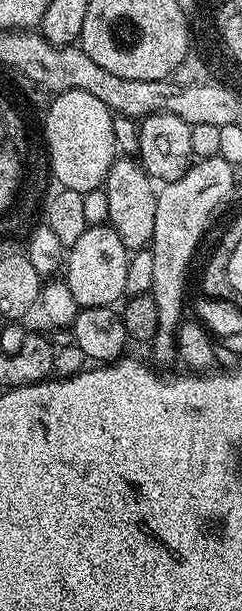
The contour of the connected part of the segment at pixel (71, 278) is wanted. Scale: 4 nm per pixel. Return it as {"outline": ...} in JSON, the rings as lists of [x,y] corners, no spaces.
{"outline":[[[91,224],[69,247],[64,267],[64,281],[70,286],[79,307],[114,306],[123,301],[128,284],[132,251],[110,224]]]}

